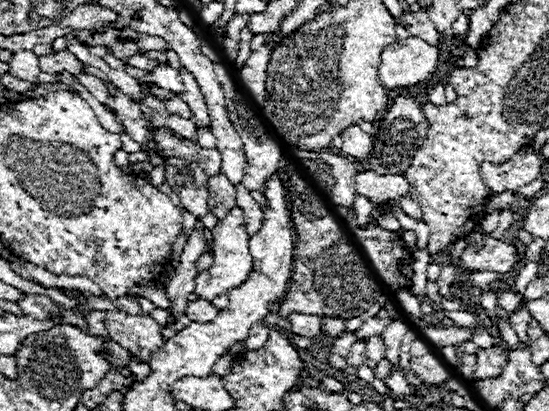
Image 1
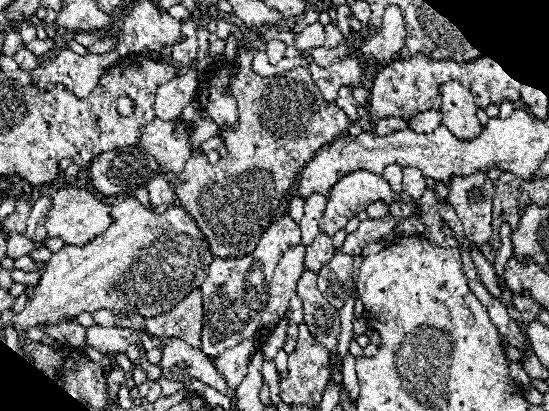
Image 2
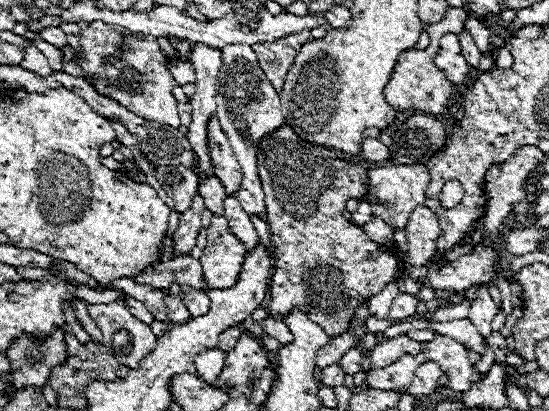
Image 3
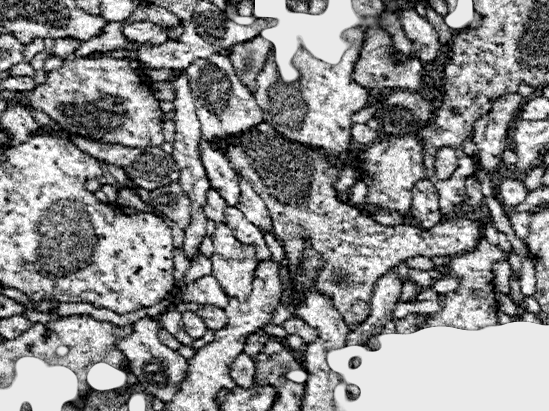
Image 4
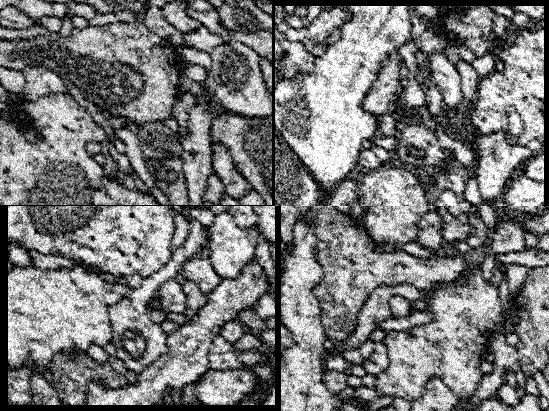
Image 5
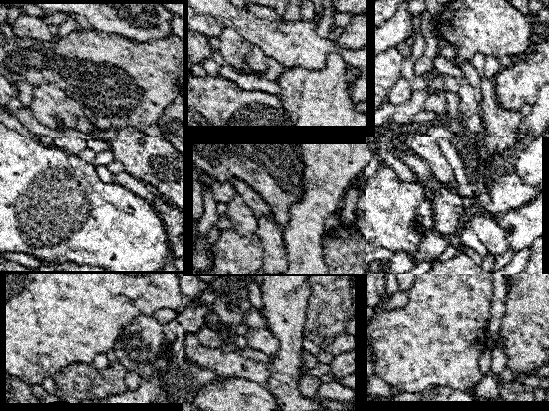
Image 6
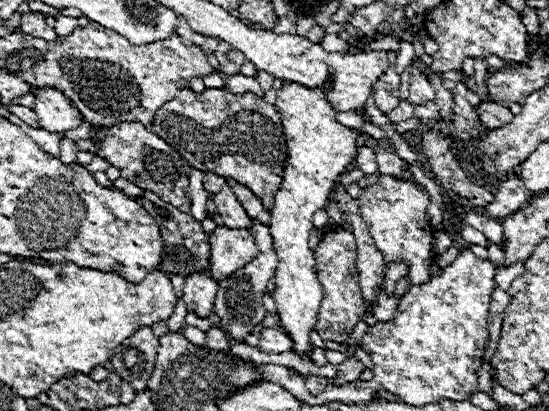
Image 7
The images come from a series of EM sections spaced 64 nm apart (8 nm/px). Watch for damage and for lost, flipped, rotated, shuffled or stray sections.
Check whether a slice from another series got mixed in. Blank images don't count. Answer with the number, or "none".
none

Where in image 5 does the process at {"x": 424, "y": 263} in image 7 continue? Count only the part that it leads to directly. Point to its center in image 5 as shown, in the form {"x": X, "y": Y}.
{"x": 390, "y": 199}

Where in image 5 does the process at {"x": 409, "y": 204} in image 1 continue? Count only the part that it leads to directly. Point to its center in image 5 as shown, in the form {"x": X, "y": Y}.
{"x": 430, "y": 229}

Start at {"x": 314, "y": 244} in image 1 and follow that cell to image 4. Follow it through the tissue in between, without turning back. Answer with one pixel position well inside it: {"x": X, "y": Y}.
{"x": 298, "y": 183}

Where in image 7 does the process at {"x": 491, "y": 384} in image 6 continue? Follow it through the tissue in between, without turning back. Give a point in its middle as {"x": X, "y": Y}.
{"x": 479, "y": 399}

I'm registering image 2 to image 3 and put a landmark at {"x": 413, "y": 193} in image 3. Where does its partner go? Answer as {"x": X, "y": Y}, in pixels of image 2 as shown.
{"x": 158, "y": 130}

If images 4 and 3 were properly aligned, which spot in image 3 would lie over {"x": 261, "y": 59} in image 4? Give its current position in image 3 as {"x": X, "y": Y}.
{"x": 290, "y": 59}

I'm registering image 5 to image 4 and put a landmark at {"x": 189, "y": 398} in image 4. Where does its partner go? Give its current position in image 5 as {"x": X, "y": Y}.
{"x": 160, "y": 371}

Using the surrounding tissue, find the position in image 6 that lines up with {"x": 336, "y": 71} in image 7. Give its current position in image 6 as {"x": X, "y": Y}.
{"x": 341, "y": 59}

